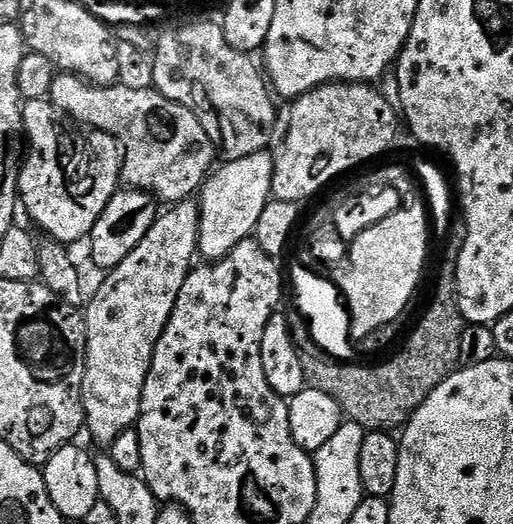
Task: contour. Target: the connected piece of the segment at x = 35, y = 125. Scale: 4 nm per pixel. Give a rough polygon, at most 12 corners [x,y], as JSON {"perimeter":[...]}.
{"perimeter":[[23,103],[18,198],[83,243],[121,185],[120,143]]}

